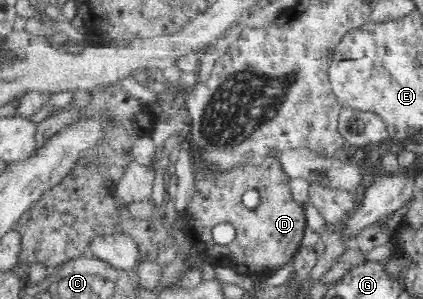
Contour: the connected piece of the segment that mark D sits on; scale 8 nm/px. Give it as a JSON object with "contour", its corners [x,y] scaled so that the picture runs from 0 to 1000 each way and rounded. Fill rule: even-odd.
{"contour":[[[444,472],[452,488],[449,532],[454,535],[459,595],[459,645],[435,709],[437,756],[435,789],[452,809],[459,836],[487,863],[494,880],[518,910],[525,896],[548,896],[563,916],[605,930],[622,923],[634,910],[650,913],[688,876],[707,826],[714,823],[712,803],[721,789],[721,759],[726,756],[726,729],[721,726],[721,689],[697,676],[697,662],[688,656],[688,595],[678,575],[669,572],[669,545],[657,525],[626,525],[615,552],[598,545],[565,545],[541,559],[534,572],[508,572],[508,562],[489,548],[480,532],[480,505],[461,478]],[[582,635],[605,635],[615,645],[612,686],[589,699],[574,686],[570,666]],[[541,742],[551,749],[560,773],[560,796],[551,803],[551,816],[537,823],[518,823],[504,796],[499,796],[499,766],[511,749]]]}

